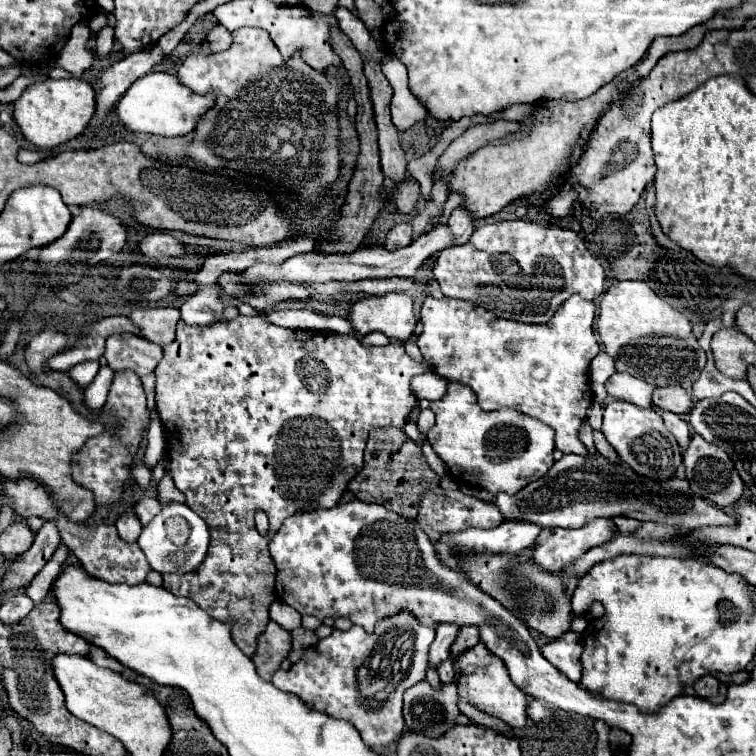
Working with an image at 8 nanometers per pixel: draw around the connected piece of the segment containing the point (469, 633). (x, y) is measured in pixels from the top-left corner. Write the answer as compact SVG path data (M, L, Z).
M462 626L456 640L454 640L454 644L452 644L452 648L450 648L452 656L456 658L460 652L476 646L478 640L480 640L480 628L478 626Z

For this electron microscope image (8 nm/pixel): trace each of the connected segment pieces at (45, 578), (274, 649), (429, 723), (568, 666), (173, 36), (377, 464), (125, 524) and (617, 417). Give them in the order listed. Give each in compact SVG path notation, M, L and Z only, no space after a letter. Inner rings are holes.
M60 544L58 550L54 552L54 556L50 558L50 562L34 576L32 584L28 586L26 594L34 600L36 606L38 606L40 602L44 602L44 598L46 598L46 594L48 594L48 590L50 590L54 578L58 576L58 570L60 570L60 566L64 564L66 556L68 556L68 548L66 548L64 544Z
M270 620L266 630L258 636L258 648L252 658L258 668L258 674L264 680L270 680L272 672L278 670L278 664L286 658L288 650L290 650L290 632Z
M422 680L414 686L410 686L404 692L404 724L406 724L406 732L414 732L414 734L422 734L426 738L440 738L444 736L448 730L452 730L456 726L456 716L460 714L458 710L458 692L456 692L456 684L440 684L438 688L434 688L428 680Z
M566 632L558 640L546 644L542 650L542 656L550 664L554 664L560 672L568 676L568 680L578 682L582 674L582 664L580 664L580 652L582 652L582 642L580 636L574 632Z
M186 18L184 24L180 24L180 28L174 28L172 32L166 32L166 34L158 40L158 48L168 56L168 54L178 46L178 42L184 38L184 34L188 32L188 28L190 28L192 24L194 24L192 18Z
M376 428L370 432L364 452L364 468L348 482L348 490L366 504L380 504L404 518L416 518L420 488L438 488L440 476L428 466L422 446L400 428Z
M132 512L118 518L118 534L124 542L136 542L140 536L140 528L142 528L142 524L136 518L136 514L132 514Z
M612 400L604 408L602 434L614 446L614 450L618 452L618 458L624 464L628 464L634 472L640 472L642 476L652 476L656 480L664 480L668 476L674 476L676 468L682 462L680 446L678 446L676 438L666 430L660 414L656 410L642 410L642 408L634 408L634 404L630 404L630 402Z

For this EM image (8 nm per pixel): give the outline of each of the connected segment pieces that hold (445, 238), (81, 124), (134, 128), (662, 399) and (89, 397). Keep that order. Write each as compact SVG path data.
M440 224L436 228L432 228L432 232L416 238L410 246L388 252L386 248L358 248L350 254L318 254L318 252L308 252L308 254L298 254L292 256L280 264L264 264L258 262L248 270L236 272L238 284L242 286L250 286L256 282L298 282L298 284L318 284L318 282L356 282L362 278L378 278L378 276L414 276L416 270L436 252L444 250L446 246L452 246L450 238L450 226L448 224Z
M60 78L30 84L14 102L14 120L24 138L38 148L54 148L80 136L92 118L94 92L92 86L80 78Z
M150 72L140 76L132 86L124 92L124 96L116 104L118 122L130 132L146 132L160 136L184 136L192 132L196 120L214 104L212 96L200 96L184 88L174 76L166 72Z
M666 386L666 388L656 388L654 404L674 414L688 414L694 406L694 400L682 386Z
M100 368L100 372L96 374L94 382L86 388L86 398L84 402L92 408L92 410L100 410L106 402L106 396L108 396L108 388L112 384L112 378L114 378L114 372L110 368Z

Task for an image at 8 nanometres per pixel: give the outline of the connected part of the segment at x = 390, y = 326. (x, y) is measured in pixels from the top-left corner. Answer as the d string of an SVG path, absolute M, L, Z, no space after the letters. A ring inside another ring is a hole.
M398 292L358 300L352 306L348 320L352 320L352 326L360 332L360 336L382 332L400 342L406 342L416 328L414 302L408 294Z

